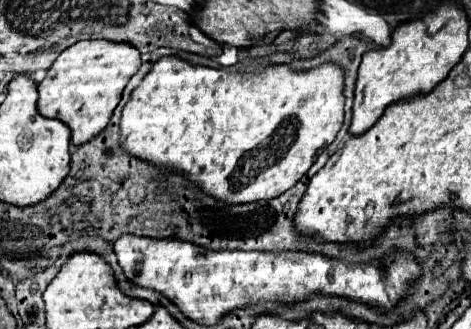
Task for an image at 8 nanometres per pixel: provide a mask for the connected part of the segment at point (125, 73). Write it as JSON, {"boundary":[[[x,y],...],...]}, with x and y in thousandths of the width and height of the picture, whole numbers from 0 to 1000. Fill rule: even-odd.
{"boundary":[[[172,122],[155,140],[146,140],[142,152],[134,152],[125,164],[125,176],[117,182],[117,195],[100,213],[96,243],[79,261],[79,274],[83,274],[79,334],[96,359],[121,359],[134,377],[142,377],[151,395],[155,444],[172,444],[219,401],[240,334],[248,328],[248,316],[261,292],[270,249],[295,213],[295,201],[299,201],[299,170],[291,164],[291,152],[282,152],[282,140],[257,140],[257,134],[231,128],[231,122]]]}

